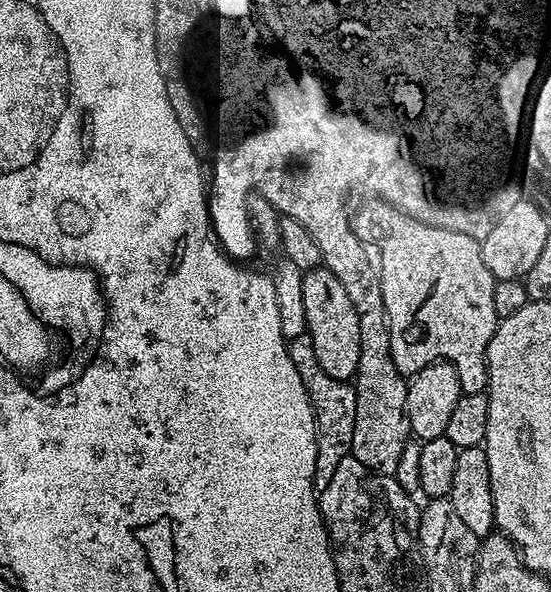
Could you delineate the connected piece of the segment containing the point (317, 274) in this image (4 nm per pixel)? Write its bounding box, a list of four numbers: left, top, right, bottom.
[300,265,361,380]

